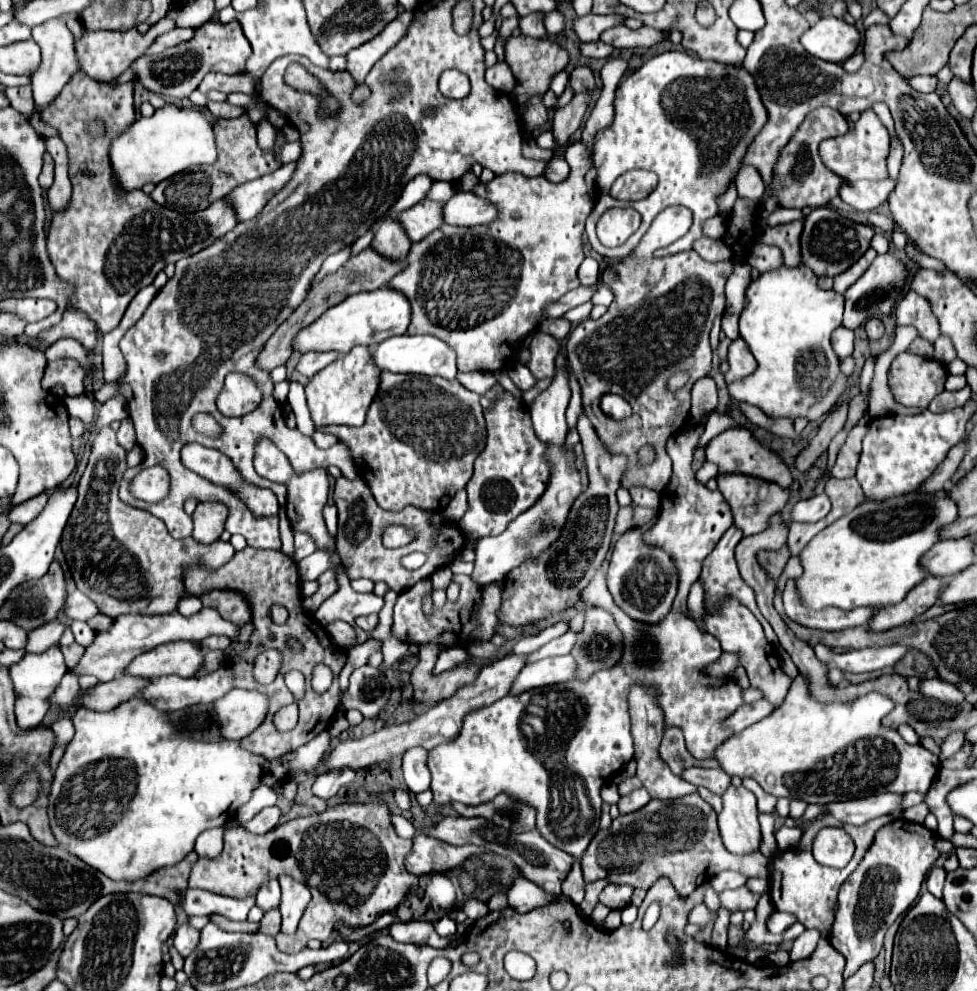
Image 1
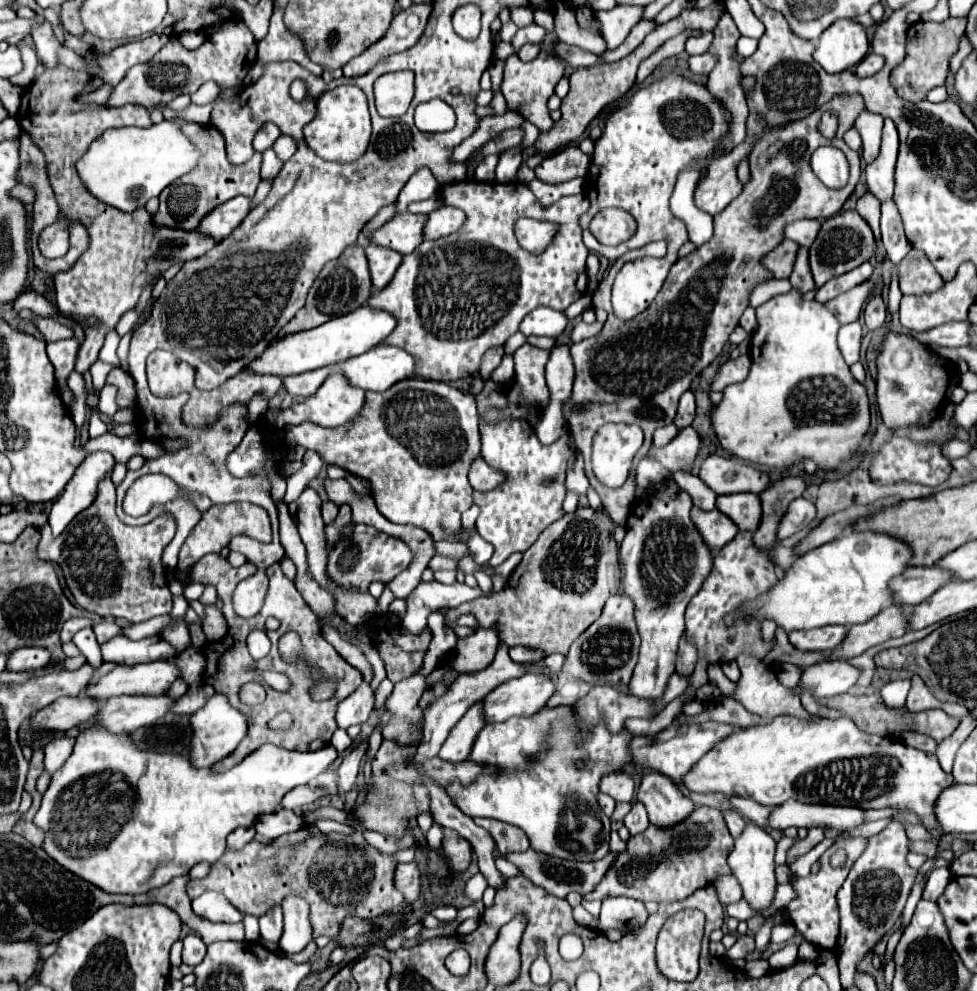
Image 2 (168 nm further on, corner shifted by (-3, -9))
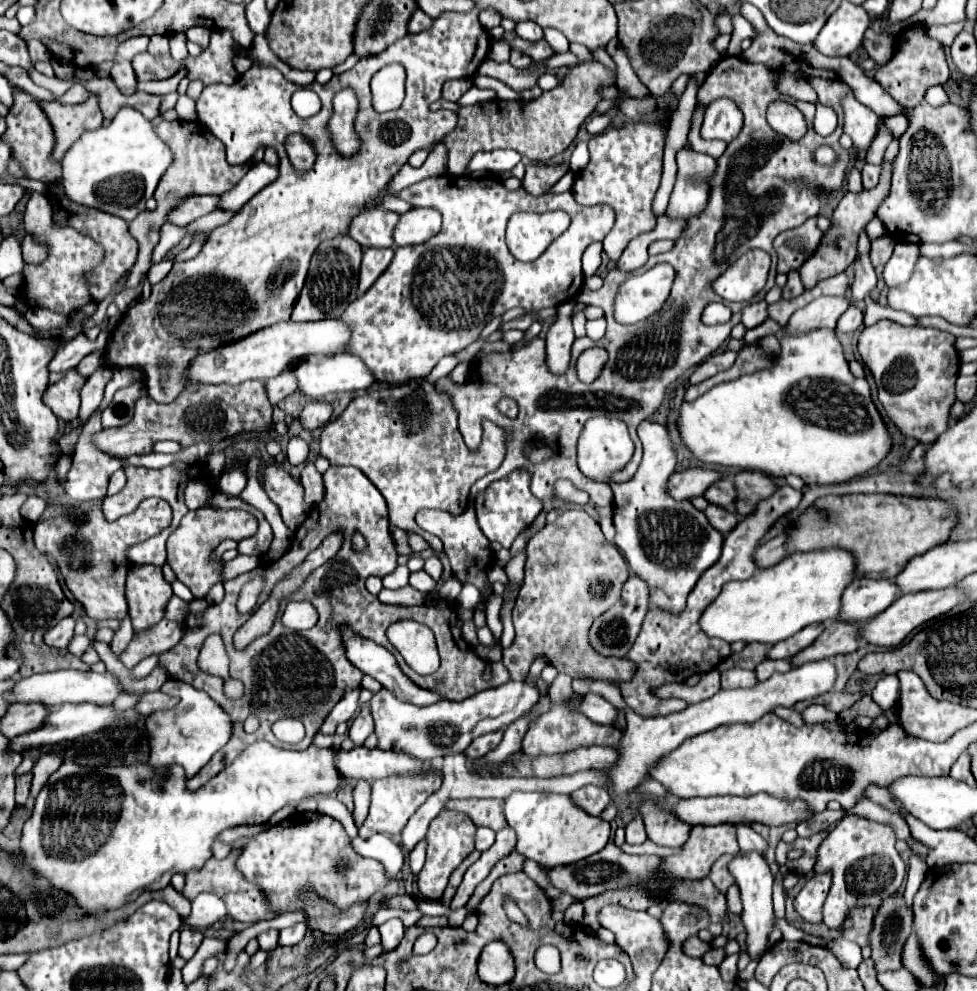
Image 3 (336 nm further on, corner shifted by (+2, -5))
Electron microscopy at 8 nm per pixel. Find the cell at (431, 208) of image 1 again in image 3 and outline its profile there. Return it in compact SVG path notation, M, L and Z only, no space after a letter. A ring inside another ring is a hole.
M377 206L353 216L347 232L363 248L391 248L395 244L393 228L397 220L399 214L387 212L381 206Z

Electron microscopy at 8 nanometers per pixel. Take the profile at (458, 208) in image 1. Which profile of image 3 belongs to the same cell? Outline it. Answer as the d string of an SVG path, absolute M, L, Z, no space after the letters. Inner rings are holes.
M411 208L401 214L393 240L397 246L415 246L423 244L431 236L435 236L441 228L441 214L433 208Z

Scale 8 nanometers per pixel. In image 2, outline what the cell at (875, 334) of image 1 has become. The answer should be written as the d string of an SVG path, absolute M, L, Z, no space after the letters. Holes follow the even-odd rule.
M876 296L874 300L870 300L870 304L866 306L866 312L864 312L864 322L866 322L866 328L872 332L872 330L878 330L884 326L884 320L886 320L886 304L880 296Z

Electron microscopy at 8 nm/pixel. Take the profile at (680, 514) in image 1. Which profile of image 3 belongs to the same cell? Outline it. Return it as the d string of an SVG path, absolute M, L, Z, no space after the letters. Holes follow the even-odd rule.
M711 504L705 510L705 514L709 516L709 522L713 524L713 528L717 528L723 536L727 536L735 528L735 524L739 522L739 518L733 510L727 510L727 508L721 508L721 506L715 506L715 504Z

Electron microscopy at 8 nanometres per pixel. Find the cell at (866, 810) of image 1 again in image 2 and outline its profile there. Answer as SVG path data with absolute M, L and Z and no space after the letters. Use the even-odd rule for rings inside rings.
M794 800L776 806L770 814L770 828L774 830L786 830L794 826L794 828L832 828L838 832L846 832L864 822L866 822L864 810L860 808L798 804Z

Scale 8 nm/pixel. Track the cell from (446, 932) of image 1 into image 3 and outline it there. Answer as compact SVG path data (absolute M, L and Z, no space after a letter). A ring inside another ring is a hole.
M391 918L379 926L379 932L381 932L381 946L383 946L381 954L385 954L385 952L391 952L401 942L405 926L399 918Z

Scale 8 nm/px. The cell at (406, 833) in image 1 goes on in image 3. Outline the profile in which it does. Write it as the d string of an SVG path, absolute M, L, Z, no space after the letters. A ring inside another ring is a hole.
M375 834L369 840L361 840L359 836L353 840L353 848L357 854L367 856L367 858L375 858L383 864L383 868L387 868L385 872L389 876L397 876L401 866L403 866L403 852L401 846L391 840L387 834Z

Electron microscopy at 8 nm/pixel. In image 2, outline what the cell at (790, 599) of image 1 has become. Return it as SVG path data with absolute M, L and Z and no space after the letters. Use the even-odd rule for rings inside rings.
M826 626L814 630L792 630L788 634L792 646L800 650L834 650L846 638L848 626Z

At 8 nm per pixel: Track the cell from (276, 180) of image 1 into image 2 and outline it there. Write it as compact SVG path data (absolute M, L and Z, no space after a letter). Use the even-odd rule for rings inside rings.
M236 196L234 200L220 204L214 212L210 212L210 216L206 216L206 220L202 220L202 226L196 230L210 232L210 236L214 236L218 242L228 238L250 212L250 202L252 198L248 196Z

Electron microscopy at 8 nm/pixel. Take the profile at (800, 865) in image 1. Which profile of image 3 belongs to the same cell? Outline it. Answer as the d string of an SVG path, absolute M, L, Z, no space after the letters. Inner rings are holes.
M815 874L805 882L801 892L795 896L795 910L803 920L821 922L821 908L829 888L831 888L829 874Z

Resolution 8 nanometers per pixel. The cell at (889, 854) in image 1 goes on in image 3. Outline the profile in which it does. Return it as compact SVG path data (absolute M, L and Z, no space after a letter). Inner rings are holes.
M845 816L821 844L813 872L815 874L831 872L833 884L823 904L823 922L829 928L841 928L849 908L855 906L877 908L877 904L881 904L885 896L897 892L907 874L907 864L895 850L895 832L891 826L869 822L859 816Z

